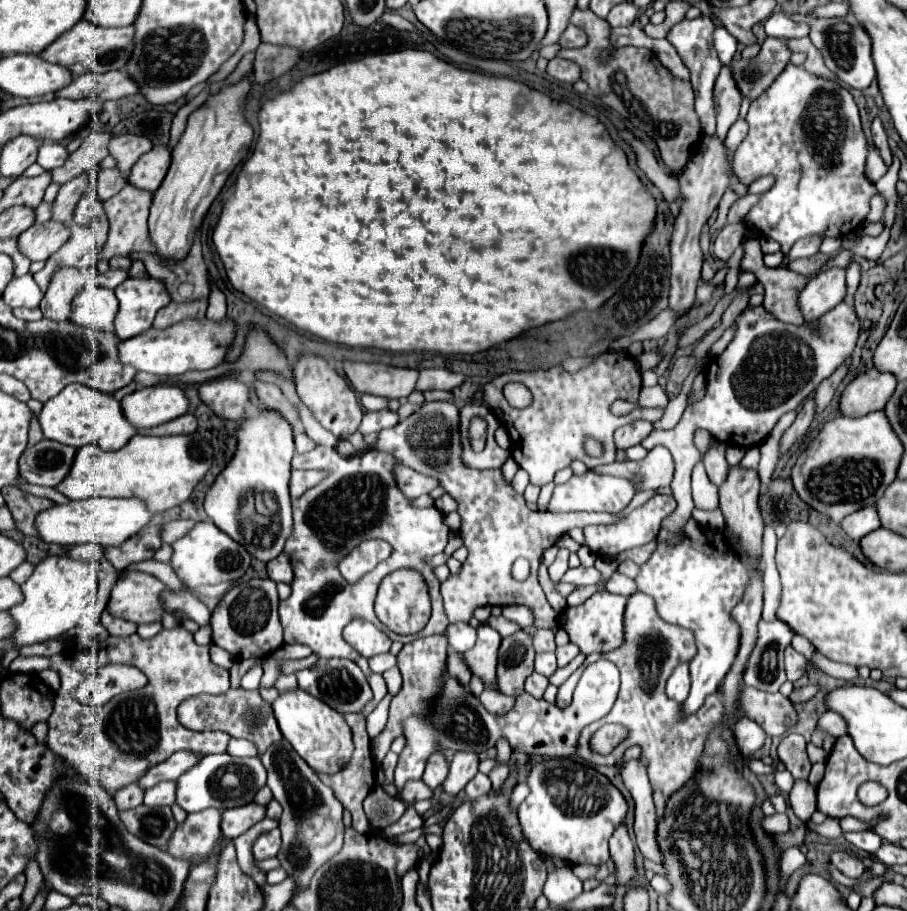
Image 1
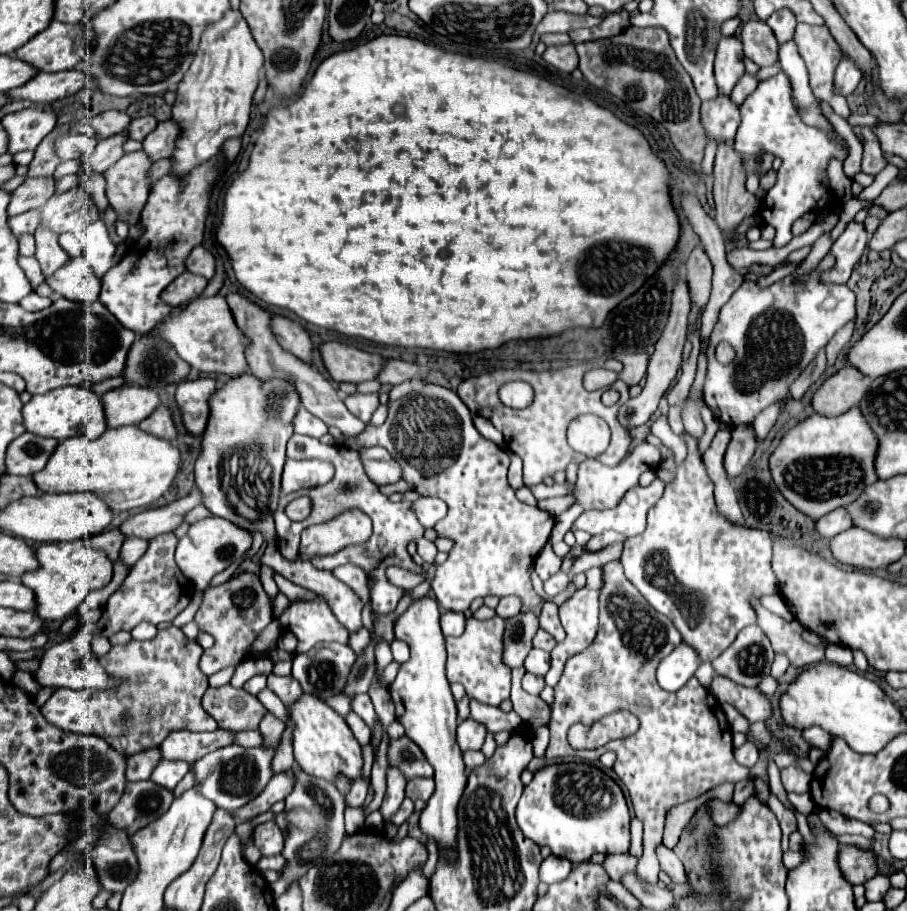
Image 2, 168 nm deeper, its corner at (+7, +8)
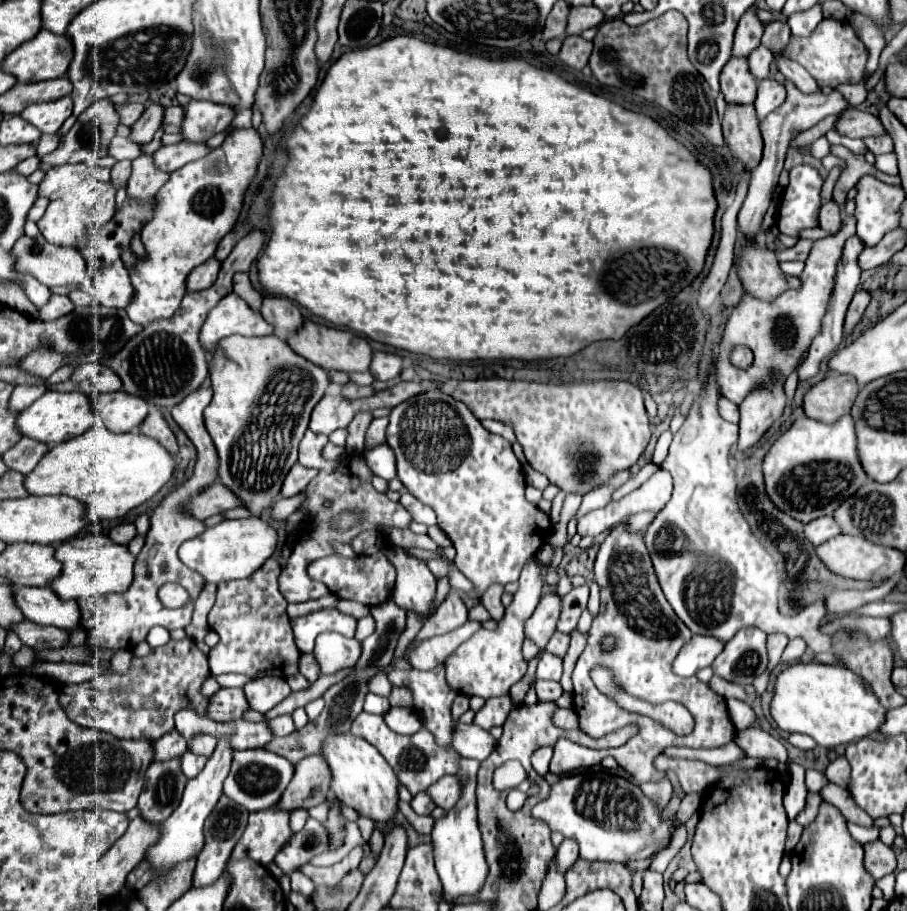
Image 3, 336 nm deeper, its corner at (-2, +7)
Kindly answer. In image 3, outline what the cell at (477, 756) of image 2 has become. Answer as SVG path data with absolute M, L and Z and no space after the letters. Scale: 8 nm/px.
M457 723L457 729L453 731L453 747L463 757L473 757L479 761L485 761L491 751L495 749L495 739L485 729L477 729L473 723Z

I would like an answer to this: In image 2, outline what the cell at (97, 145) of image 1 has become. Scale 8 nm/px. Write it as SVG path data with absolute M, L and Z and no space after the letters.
M102 112L98 116L94 116L90 120L90 126L94 128L96 132L96 140L104 140L106 136L114 136L114 134L120 134L126 130L126 126L130 124L130 118L128 114L124 112Z

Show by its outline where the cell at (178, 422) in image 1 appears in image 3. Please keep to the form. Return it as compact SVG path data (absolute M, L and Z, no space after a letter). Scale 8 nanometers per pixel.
M151 407L149 411L149 417L145 417L145 421L141 423L139 431L147 437L153 437L155 441L159 441L161 445L165 445L165 449L169 453L173 453L173 457L177 455L177 439L173 435L173 431L169 429L167 421L163 419L161 411L157 407Z

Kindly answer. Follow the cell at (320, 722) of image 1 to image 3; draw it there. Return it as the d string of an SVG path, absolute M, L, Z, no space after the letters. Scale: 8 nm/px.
M349 733L333 735L327 737L321 753L333 773L331 789L343 805L353 807L361 817L367 817L375 823L387 823L395 817L399 807L399 781L389 763L371 743Z

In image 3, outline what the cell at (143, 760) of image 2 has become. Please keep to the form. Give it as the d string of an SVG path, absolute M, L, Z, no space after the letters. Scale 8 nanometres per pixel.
M173 729L161 737L161 741L155 741L155 761L167 761L177 755L183 755L187 751L187 741L179 737L179 733Z

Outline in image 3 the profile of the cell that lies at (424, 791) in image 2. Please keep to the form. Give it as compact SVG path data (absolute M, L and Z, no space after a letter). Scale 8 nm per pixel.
M445 775L437 783L433 783L427 793L433 797L433 801L443 809L453 809L453 805L461 797L461 781L457 775Z

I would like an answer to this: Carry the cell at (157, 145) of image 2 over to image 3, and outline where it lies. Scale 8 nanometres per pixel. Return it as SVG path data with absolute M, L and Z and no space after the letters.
M191 101L187 105L181 135L185 141L207 141L211 135L229 127L235 115L237 109L229 109L229 105L217 105L213 101Z

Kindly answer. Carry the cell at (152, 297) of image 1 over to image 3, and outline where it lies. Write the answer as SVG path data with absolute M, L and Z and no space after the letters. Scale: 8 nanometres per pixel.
M233 129L221 147L171 173L171 179L157 193L159 207L153 219L141 231L147 259L137 261L129 273L135 297L125 311L131 321L149 325L157 319L169 319L179 309L187 293L185 283L191 269L205 263L237 223L243 197L255 179L261 155L263 141L257 129Z

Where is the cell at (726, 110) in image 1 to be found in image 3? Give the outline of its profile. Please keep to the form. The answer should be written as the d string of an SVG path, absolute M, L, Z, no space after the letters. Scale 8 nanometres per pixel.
M753 5L753 9L747 9L737 25L733 55L749 57L749 53L759 45L763 31L765 31L765 23L757 21L757 7Z

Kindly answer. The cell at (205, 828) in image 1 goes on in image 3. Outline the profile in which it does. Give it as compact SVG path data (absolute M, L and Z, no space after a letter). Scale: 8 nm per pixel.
M217 741L217 749L209 757L205 769L197 777L187 781L181 805L173 811L173 815L169 819L165 819L161 823L161 839L153 847L149 847L147 855L145 855L145 859L149 859L157 867L157 875L167 873L171 867L175 867L177 863L181 863L189 857L195 857L203 849L203 823L211 815L211 811L217 805L217 799L223 793L223 781L229 773L233 753L235 753L235 749L233 749L233 745L229 745L229 741Z

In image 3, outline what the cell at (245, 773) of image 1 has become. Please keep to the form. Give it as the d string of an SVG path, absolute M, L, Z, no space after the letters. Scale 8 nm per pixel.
M245 749L245 751L235 751L231 771L225 779L225 795L243 805L247 811L263 811L281 799L281 793L289 785L293 777L293 765L265 749Z

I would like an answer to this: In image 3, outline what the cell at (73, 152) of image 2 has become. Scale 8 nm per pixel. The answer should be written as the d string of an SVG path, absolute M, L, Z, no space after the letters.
M115 137L111 141L109 147L109 155L113 155L115 159L135 159L139 155L143 155L143 145L133 145L133 141L129 141L129 137Z

